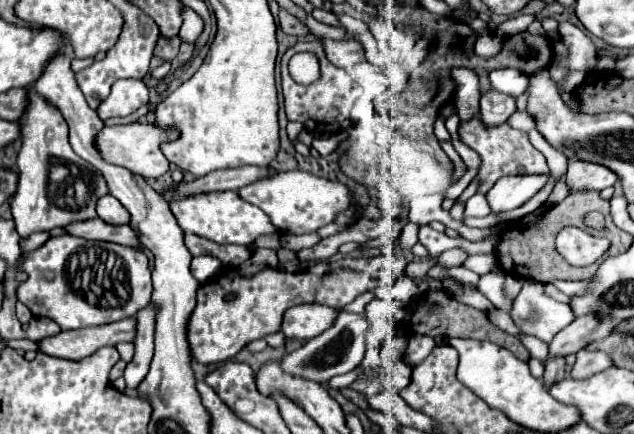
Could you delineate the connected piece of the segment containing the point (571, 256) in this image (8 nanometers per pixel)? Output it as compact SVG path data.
M569 226L557 234L557 252L571 266L589 266L609 248L607 238L595 238L587 230Z

